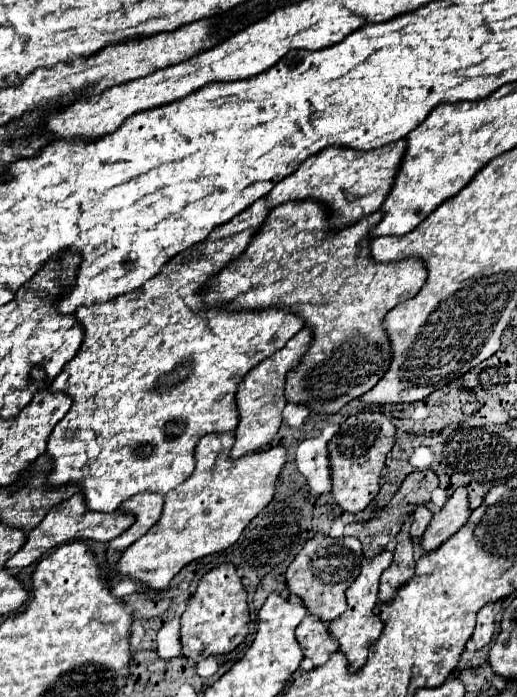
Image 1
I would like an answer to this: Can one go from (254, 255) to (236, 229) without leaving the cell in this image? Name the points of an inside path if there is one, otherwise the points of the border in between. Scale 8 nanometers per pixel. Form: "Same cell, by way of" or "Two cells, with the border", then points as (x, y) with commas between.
Two cells, with the border (272, 206), (262, 226), (250, 239), (246, 250), (239, 257), (224, 265), (222, 269), (214, 273), (206, 282)

